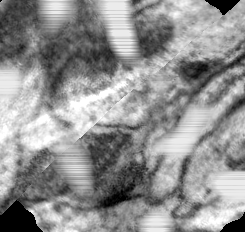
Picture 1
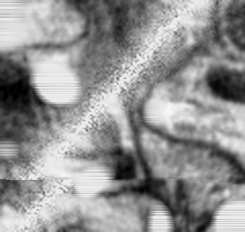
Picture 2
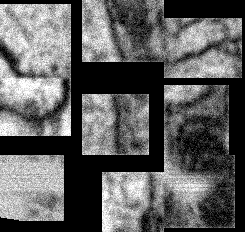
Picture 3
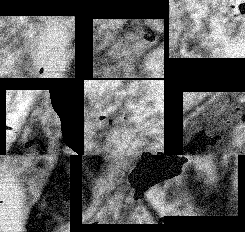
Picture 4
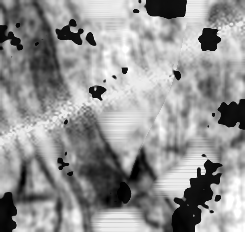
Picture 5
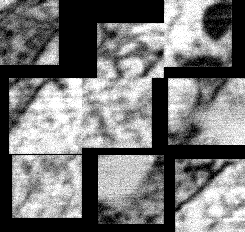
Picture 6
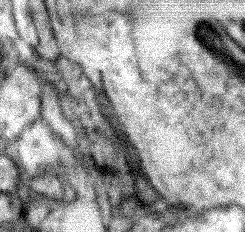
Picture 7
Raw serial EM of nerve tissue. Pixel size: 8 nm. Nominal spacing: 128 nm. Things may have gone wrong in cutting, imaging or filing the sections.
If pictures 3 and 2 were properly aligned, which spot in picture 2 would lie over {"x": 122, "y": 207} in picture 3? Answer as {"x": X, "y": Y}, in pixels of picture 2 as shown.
{"x": 114, "y": 45}

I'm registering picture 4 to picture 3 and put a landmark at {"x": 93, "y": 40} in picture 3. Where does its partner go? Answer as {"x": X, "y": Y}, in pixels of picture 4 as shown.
{"x": 215, "y": 46}

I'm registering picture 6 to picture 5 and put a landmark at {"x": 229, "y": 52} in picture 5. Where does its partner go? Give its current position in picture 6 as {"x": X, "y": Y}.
{"x": 178, "y": 18}

